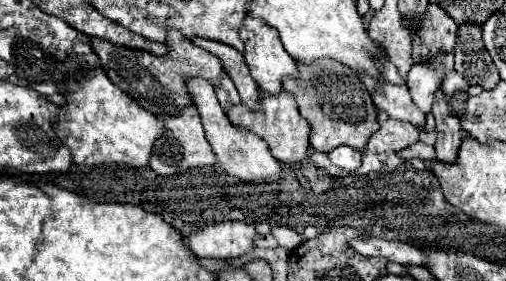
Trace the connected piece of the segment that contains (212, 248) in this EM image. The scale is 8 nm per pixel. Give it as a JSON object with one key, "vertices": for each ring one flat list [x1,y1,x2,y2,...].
{"vertices":[[227,221,211,225,187,239,191,251,201,259,237,259,255,249,253,225]]}

